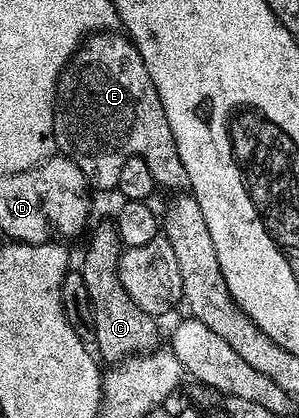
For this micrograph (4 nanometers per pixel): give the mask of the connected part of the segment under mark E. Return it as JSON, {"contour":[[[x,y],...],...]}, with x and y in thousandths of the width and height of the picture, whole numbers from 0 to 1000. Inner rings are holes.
{"contour":[[[321,77],[284,89],[268,117],[201,170],[181,251],[191,261],[181,278],[191,361],[211,376],[237,378],[247,392],[261,392],[261,402],[274,402],[298,447],[385,457],[395,411],[408,411],[421,373],[488,383],[525,447],[579,445],[579,457],[589,459],[625,447],[622,402],[609,402],[609,383],[582,344],[582,316],[569,316],[569,297],[555,289],[555,268],[542,268],[528,211],[515,211],[515,191],[502,191],[502,172],[488,172],[488,153],[455,122],[455,110],[411,79]]]}

